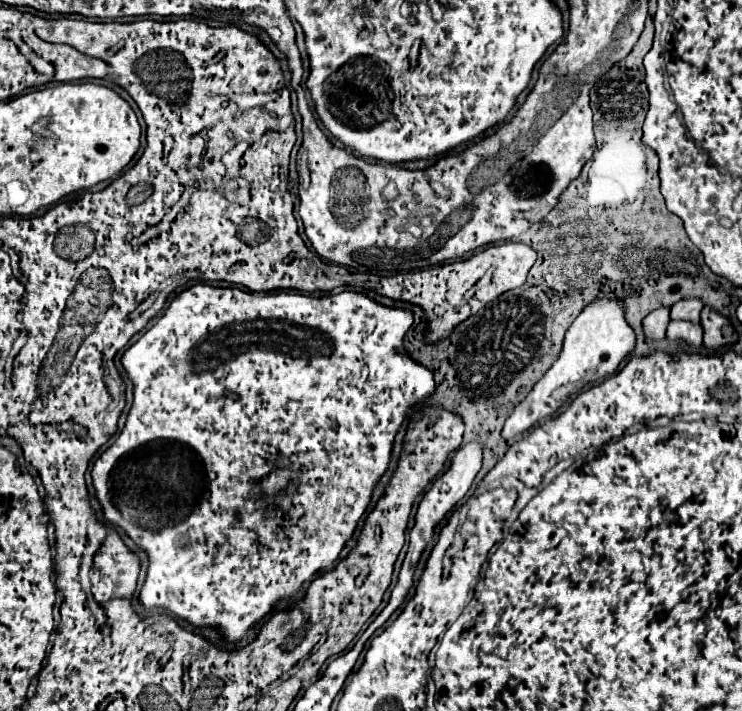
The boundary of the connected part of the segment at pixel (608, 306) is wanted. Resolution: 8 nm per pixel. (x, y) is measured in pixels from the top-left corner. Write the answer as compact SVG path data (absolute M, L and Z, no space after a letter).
M602 299L590 303L570 325L564 339L564 349L558 361L548 369L548 373L534 385L528 397L516 405L512 415L506 419L502 429L502 439L510 441L514 437L524 435L524 431L532 429L538 421L552 417L570 395L576 395L584 385L614 375L618 365L634 351L636 339L632 327L624 321L624 309L618 301Z

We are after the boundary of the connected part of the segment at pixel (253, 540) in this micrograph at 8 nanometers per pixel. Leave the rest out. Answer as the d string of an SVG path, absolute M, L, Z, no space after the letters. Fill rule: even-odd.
M196 283L184 289L170 303L156 325L152 325L134 345L124 351L120 363L133 382L134 401L118 439L94 461L92 483L106 521L124 529L126 535L148 555L148 577L138 595L140 607L164 609L166 613L186 619L196 627L214 627L222 641L238 643L254 631L254 627L274 609L278 601L298 595L318 571L334 567L340 551L354 533L358 517L362 517L368 509L378 479L388 471L394 437L406 421L406 415L412 411L412 407L424 403L432 397L432 393L436 393L432 371L416 363L404 349L404 335L412 323L414 317L410 309L386 307L370 299L366 293L356 291L312 297L304 293L254 293L236 287L212 287L206 283ZM192 365L204 365L204 373L192 373ZM360 373L368 373L368 377L364 377L364 385L360 385ZM285 465L291 472L291 481L282 488L281 496L289 496L288 506L276 505L276 497L271 495L265 508L264 492L256 483L260 477L270 474L274 467L284 469ZM248 497L254 502L261 500L260 507L252 515L244 511L242 503Z

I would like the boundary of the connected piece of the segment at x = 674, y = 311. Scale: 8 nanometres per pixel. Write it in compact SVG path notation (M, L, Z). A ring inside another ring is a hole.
M684 299L678 301L676 305L670 307L670 319L682 319L682 321L690 321L690 323L700 323L700 311L704 305L700 305L700 301L696 299Z

